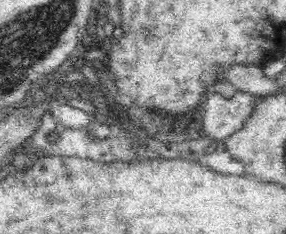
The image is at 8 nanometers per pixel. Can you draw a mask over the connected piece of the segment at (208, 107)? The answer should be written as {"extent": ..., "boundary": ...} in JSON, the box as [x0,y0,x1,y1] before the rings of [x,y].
{"extent":[202,88,260,142],"boundary":[[[206,88],[202,96],[206,101],[202,134],[213,138],[213,142],[226,141],[235,134],[247,122],[260,99],[260,96],[239,90],[231,98],[225,98],[220,93],[209,93]]]}

